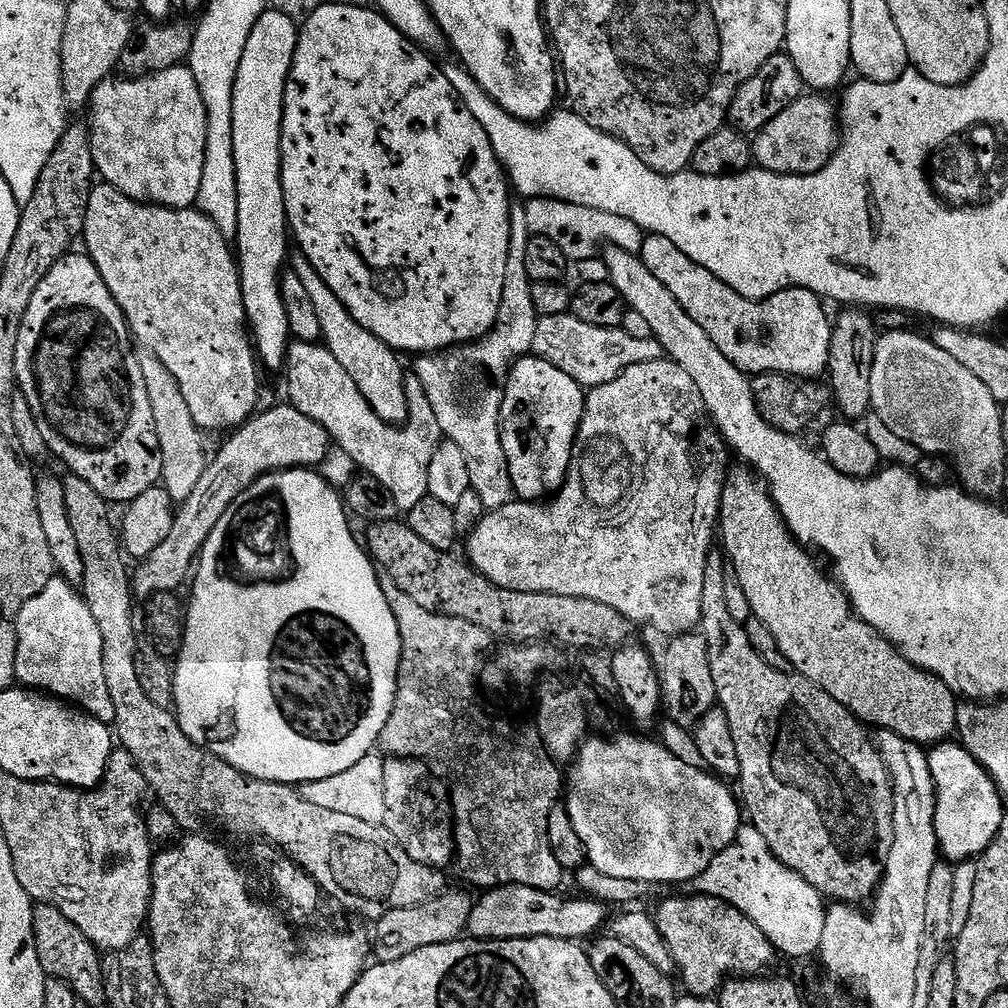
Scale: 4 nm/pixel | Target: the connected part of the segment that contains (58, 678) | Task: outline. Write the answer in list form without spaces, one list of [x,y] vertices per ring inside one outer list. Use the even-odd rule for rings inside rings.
[[[53,578],[46,586],[46,590],[42,590],[42,594],[34,594],[34,598],[30,598],[30,602],[26,602],[26,606],[22,606],[18,614],[16,619],[16,678],[23,687],[39,690],[56,697],[57,700],[63,700],[87,712],[88,715],[96,717],[104,724],[111,725],[114,721],[114,702],[110,699],[110,689],[106,687],[106,674],[102,670],[102,634],[94,622],[94,614],[90,614],[90,606],[86,606],[83,595],[64,580]]]

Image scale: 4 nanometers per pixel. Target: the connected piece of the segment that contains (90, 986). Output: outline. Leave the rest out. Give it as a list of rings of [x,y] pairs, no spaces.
[[[36,904],[33,910],[33,934],[38,962],[42,966],[45,977],[66,982],[74,990],[77,1001],[88,1004],[105,1003],[104,979],[102,978],[101,953],[95,944],[89,942],[86,934],[62,914],[52,904]]]

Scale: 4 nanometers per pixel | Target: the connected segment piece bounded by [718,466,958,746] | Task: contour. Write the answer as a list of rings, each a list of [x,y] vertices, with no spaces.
[[[739,466],[727,473],[724,477],[724,482],[720,490],[720,519],[718,521],[718,536],[719,539],[724,539],[722,543],[722,551],[730,565],[731,571],[734,573],[735,583],[742,586],[742,590],[746,590],[746,598],[750,598],[750,606],[752,607],[752,614],[755,619],[763,622],[770,630],[770,634],[774,634],[774,638],[780,647],[780,653],[788,659],[789,665],[799,675],[805,676],[810,682],[814,682],[822,690],[826,690],[826,694],[830,694],[830,698],[834,698],[842,706],[846,706],[852,713],[854,713],[859,720],[864,721],[865,725],[873,726],[877,729],[893,732],[899,736],[906,737],[908,740],[915,741],[921,746],[935,746],[943,744],[949,739],[948,735],[953,735],[956,732],[956,706],[958,697],[955,692],[950,690],[950,686],[946,686],[946,682],[942,682],[939,677],[933,672],[927,672],[920,668],[917,664],[911,664],[910,661],[889,641],[882,635],[874,626],[867,623],[852,609],[852,601],[848,599],[847,593],[840,586],[839,583],[827,571],[816,565],[816,560],[811,556],[809,549],[801,544],[799,540],[793,536],[792,531],[788,529],[787,522],[782,518],[779,508],[776,507],[772,496],[768,493],[768,486],[760,479],[759,475],[751,467]]]

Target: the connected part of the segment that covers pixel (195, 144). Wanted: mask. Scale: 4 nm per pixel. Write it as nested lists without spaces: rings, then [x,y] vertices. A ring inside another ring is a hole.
[[[187,66],[167,68],[161,72],[152,72],[148,76],[134,76],[116,80],[109,78],[103,80],[92,92],[90,109],[92,108],[92,120],[90,119],[90,135],[92,138],[92,157],[96,163],[99,179],[103,183],[117,188],[122,194],[126,194],[132,200],[141,200],[144,204],[161,204],[163,208],[190,208],[196,204],[198,190],[202,186],[202,162],[206,150],[206,102],[202,102],[202,94],[198,90],[198,82],[194,82],[192,69]]]

